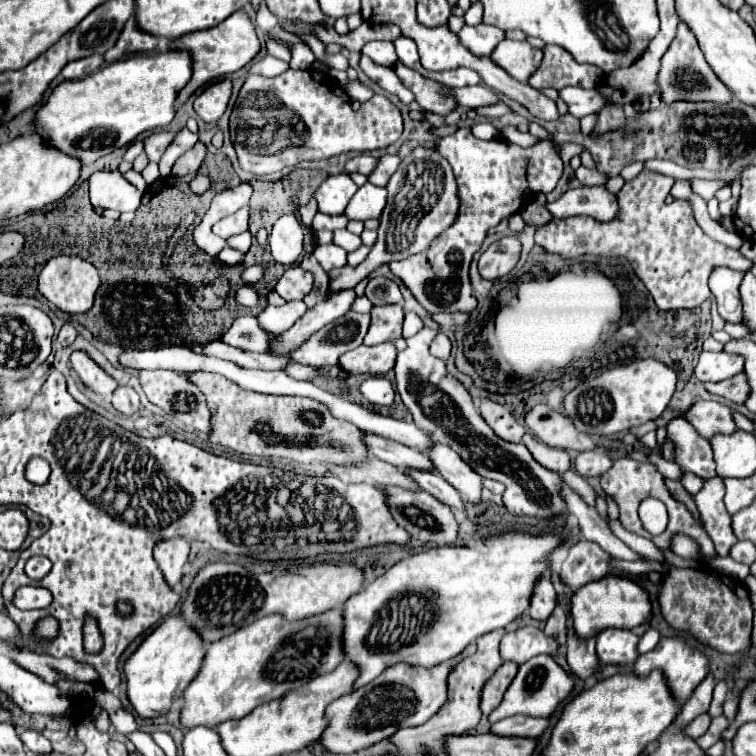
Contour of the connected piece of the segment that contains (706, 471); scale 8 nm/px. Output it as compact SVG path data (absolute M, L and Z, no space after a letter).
M684 415L672 417L666 423L666 439L674 445L674 461L684 467L684 471L702 477L716 477L716 463L708 439L700 437Z

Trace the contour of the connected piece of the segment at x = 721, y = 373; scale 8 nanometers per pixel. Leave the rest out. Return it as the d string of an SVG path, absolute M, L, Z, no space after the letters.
M702 351L700 361L694 369L694 375L706 383L706 381L722 381L728 377L734 377L736 373L740 373L744 369L744 357L742 355L734 355L734 353L710 353L710 351Z

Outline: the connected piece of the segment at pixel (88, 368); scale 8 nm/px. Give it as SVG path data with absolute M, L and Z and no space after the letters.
M74 351L70 357L70 363L72 363L72 369L78 373L78 377L82 379L82 383L94 393L106 395L118 387L118 381L110 377L94 359L90 359L86 351Z

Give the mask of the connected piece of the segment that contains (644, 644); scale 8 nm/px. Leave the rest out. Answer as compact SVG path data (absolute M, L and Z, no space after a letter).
M648 629L642 637L640 637L640 643L638 643L638 653L646 653L646 651L652 651L658 643L660 643L662 635L658 635L656 629Z

